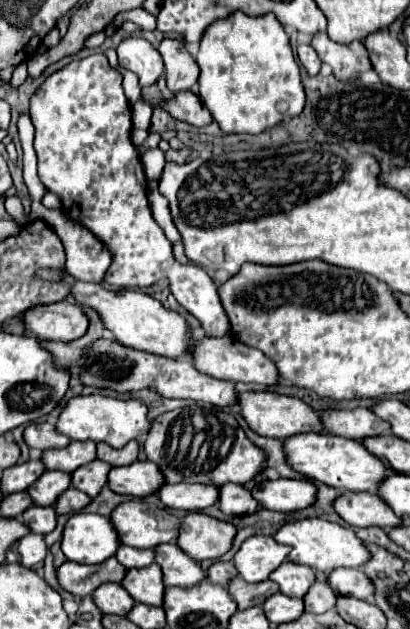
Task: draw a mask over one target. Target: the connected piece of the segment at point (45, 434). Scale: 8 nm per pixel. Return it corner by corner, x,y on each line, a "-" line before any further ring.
35,422
25,428
25,442
29,448
37,450
51,450
51,448
65,448
71,440
57,432
57,428
49,422

